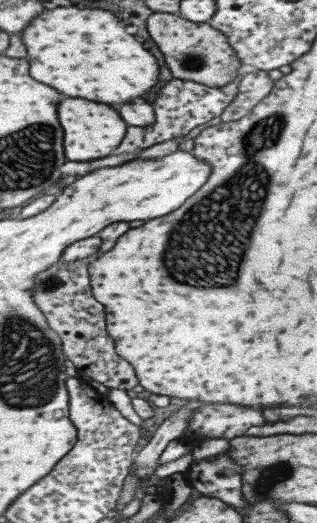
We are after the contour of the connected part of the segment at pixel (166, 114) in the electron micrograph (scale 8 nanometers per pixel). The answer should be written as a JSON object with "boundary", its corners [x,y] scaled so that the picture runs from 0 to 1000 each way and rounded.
{"boundary":[[[543,149],[527,155],[514,166],[495,176],[495,187],[483,193],[495,231],[476,243],[413,243],[407,247],[407,262],[394,262],[394,277],[382,277],[382,285],[369,285],[375,293],[407,293],[435,287],[457,287],[483,281],[495,273],[514,273],[552,264],[590,264],[590,254],[621,243],[640,239],[653,231],[666,231],[672,224],[697,224],[710,212],[744,189],[754,180],[757,159],[729,155],[710,166],[685,166],[640,163],[634,157],[584,155],[577,151]]]}

